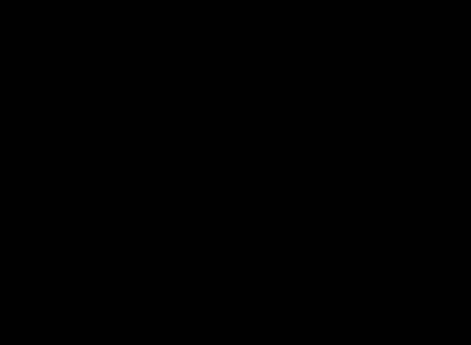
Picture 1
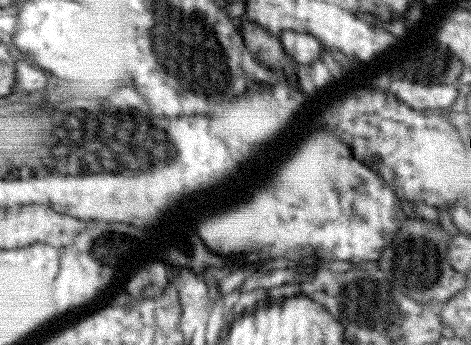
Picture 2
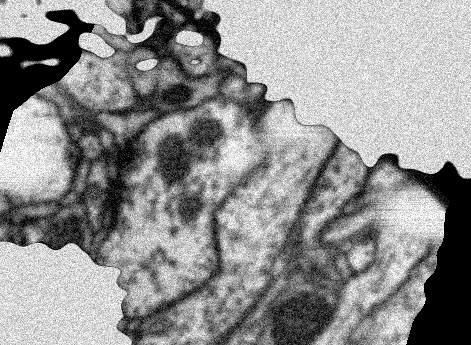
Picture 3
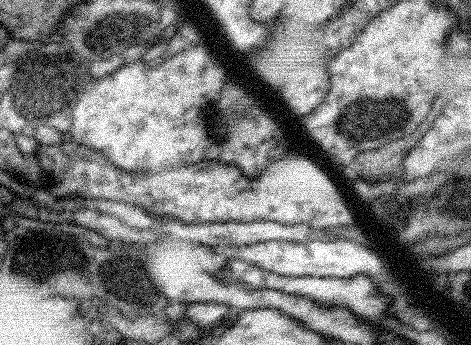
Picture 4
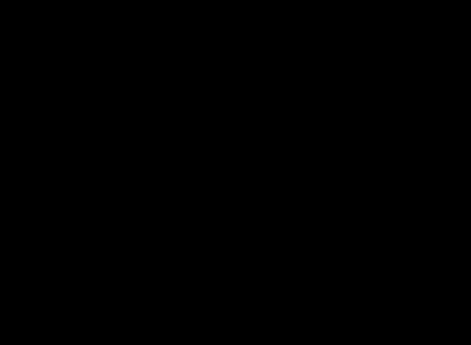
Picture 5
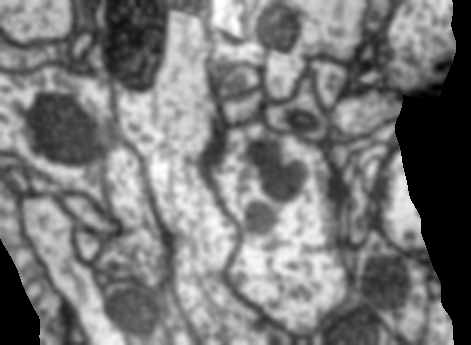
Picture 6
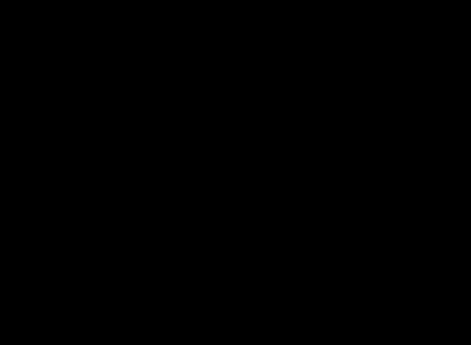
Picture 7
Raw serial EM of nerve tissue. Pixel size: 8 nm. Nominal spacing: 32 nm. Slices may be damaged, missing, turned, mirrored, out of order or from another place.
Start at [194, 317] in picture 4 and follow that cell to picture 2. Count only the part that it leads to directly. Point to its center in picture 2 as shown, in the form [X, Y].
[297, 47]

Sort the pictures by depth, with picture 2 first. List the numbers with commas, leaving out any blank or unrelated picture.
2, 6, 3, 4

